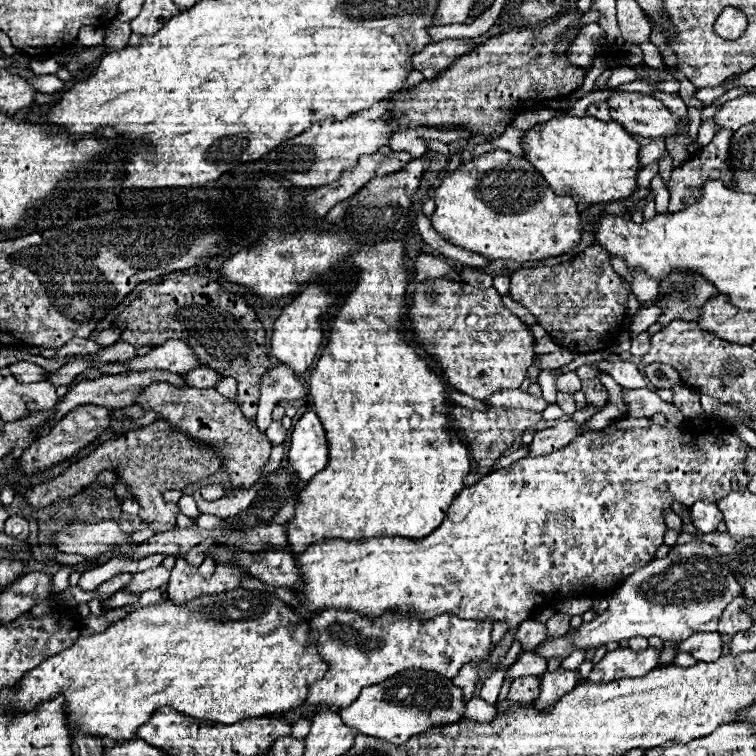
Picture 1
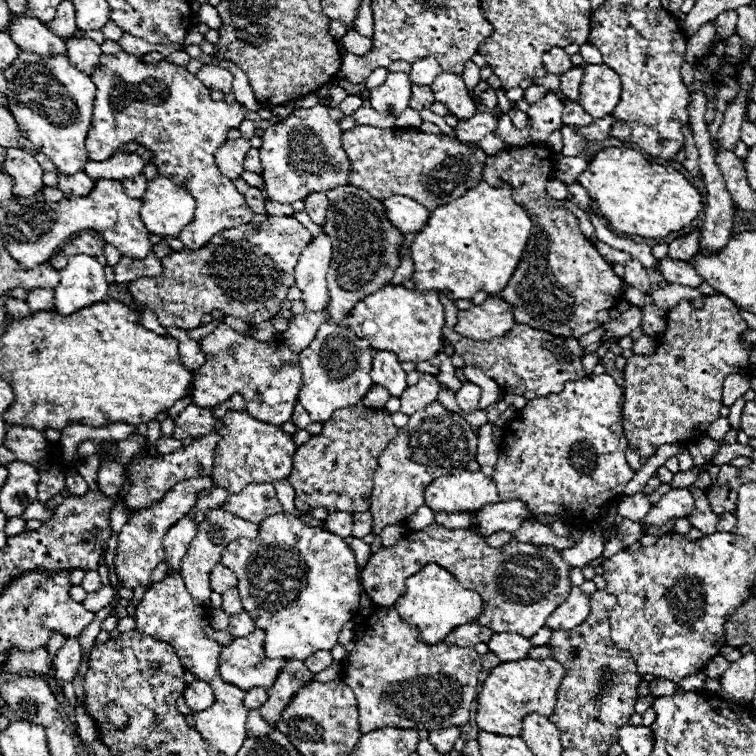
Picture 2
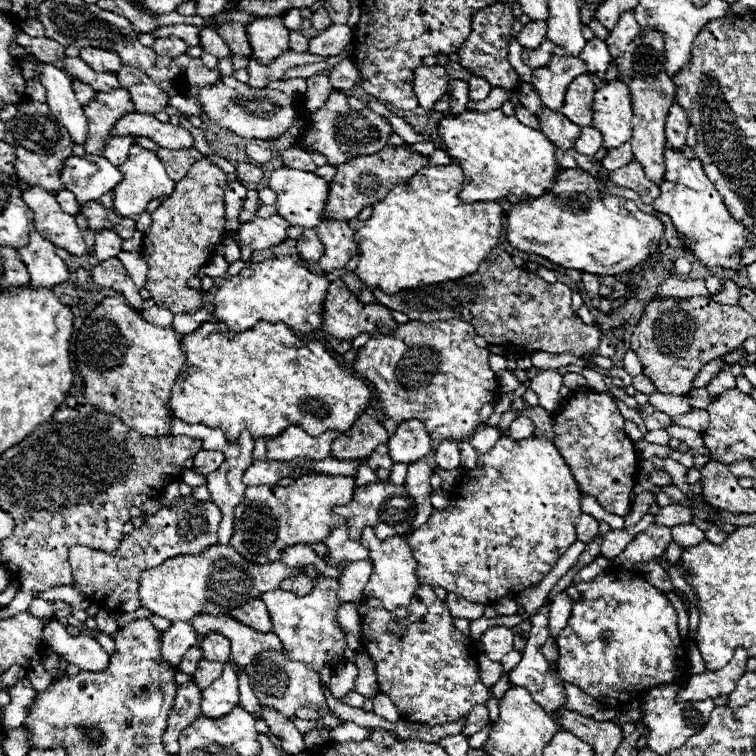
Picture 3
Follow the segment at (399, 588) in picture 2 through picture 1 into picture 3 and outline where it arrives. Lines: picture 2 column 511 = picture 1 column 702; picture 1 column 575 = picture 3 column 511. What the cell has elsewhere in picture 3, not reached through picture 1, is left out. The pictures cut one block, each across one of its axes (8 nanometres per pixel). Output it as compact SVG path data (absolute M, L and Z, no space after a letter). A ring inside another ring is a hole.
M492 626L480 638L486 656L490 660L494 660L494 662L500 662L508 652L514 650L514 642L512 640L514 640L514 634L506 626Z

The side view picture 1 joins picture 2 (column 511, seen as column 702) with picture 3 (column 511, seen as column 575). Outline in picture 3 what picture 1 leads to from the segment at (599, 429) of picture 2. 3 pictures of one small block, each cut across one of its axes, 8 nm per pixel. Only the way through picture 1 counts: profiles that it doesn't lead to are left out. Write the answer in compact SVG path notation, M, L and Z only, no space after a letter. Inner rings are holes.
M508 436L500 438L494 448L486 454L480 454L478 456L478 462L472 470L466 470L460 478L460 482L456 484L456 488L450 492L450 502L448 506L442 510L442 512L434 512L434 516L430 516L430 520L426 522L426 528L420 528L418 532L412 532L408 536L408 544L414 552L414 560L416 560L416 576L418 576L418 582L420 584L428 584L428 586L442 586L444 590L448 592L454 592L470 602L476 602L476 604L494 604L496 600L500 598L506 598L506 596L514 596L534 584L538 584L550 570L552 566L558 562L558 558L566 552L566 548L570 544L576 542L576 530L574 530L574 520L582 514L580 510L580 492L578 492L578 486L576 486L576 480L570 472L570 468L564 464L564 458L562 454L558 452L558 448L554 446L554 442L542 438L542 436L532 436L532 438L526 438L526 440L512 440Z

